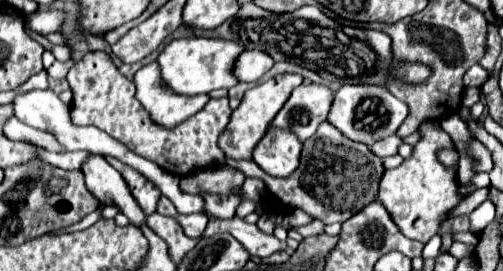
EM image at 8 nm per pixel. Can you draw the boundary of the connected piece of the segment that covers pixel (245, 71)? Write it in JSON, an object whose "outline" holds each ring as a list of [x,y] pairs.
{"outline":[[[244,50],[234,64],[234,76],[238,82],[258,82],[270,68],[274,60],[266,52],[258,50]]]}

